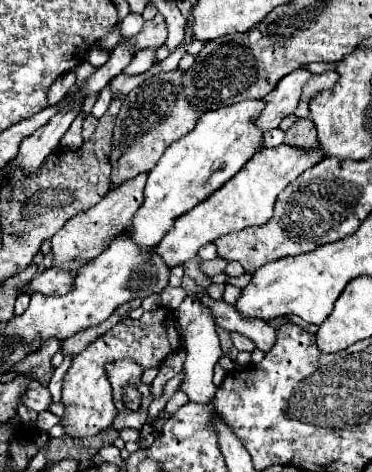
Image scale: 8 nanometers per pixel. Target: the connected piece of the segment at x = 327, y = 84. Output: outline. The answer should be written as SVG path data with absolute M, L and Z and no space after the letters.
M326 70L322 74L312 74L306 82L306 86L302 86L302 94L300 94L300 102L298 108L294 110L294 116L308 116L308 102L310 98L320 92L320 90L330 90L334 84L338 82L338 74L334 70Z

